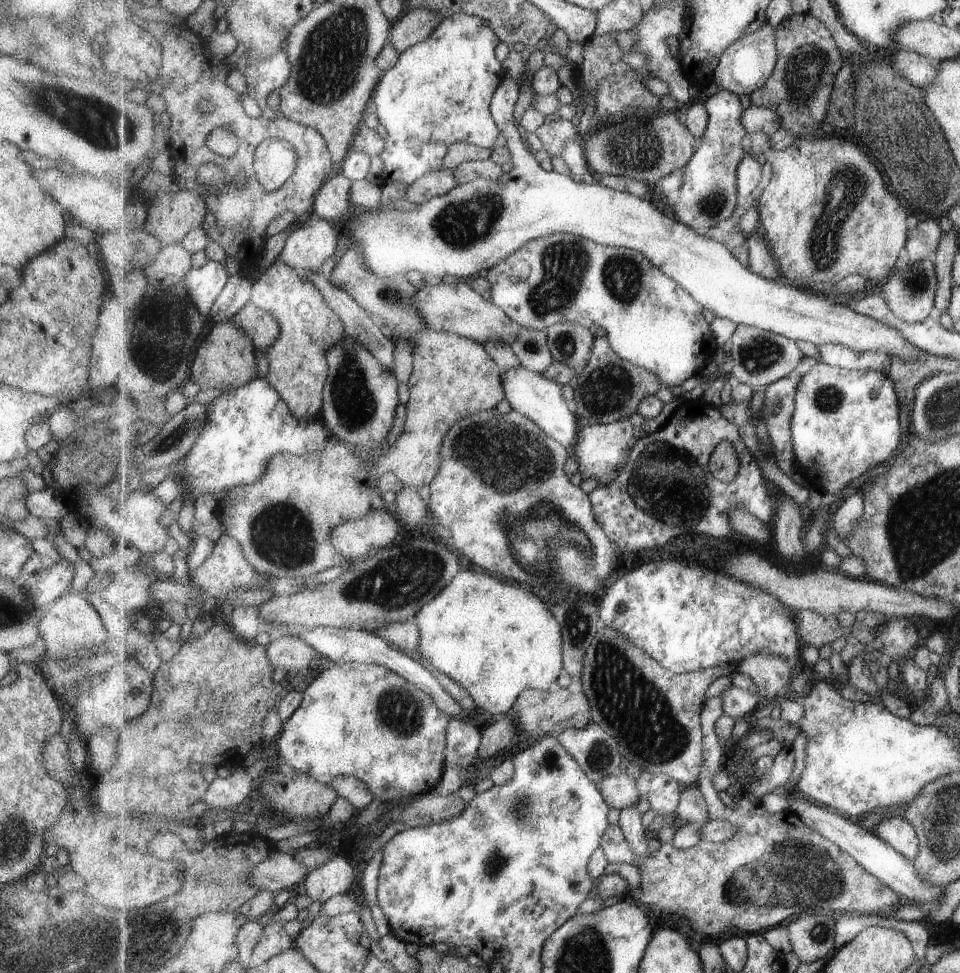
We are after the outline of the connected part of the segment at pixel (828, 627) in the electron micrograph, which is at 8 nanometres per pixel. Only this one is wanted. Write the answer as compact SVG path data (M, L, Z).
M799 610L797 622L803 644L813 646L814 650L830 645L833 640L845 637L848 632L835 615L823 616L822 613L810 610Z

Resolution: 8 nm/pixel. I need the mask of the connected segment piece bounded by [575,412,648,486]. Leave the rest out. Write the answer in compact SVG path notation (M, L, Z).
M638 412L628 419L621 419L607 424L587 424L580 429L576 436L575 458L580 464L580 474L583 478L593 478L598 486L610 485L618 478L619 462L631 454L634 446L648 433L643 430L645 417Z

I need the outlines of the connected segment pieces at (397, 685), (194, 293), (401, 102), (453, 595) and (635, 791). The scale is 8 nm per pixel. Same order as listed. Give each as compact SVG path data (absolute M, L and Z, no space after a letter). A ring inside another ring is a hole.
M335 664L313 680L303 693L301 706L284 722L281 734L275 738L279 757L295 771L327 784L341 775L354 776L362 780L383 805L431 793L441 780L452 718L439 708L430 694L399 673L380 664Z
M209 260L200 269L190 269L185 277L192 301L209 319L213 304L223 292L230 277L225 270L225 265Z
M457 13L443 20L431 38L400 53L397 64L383 74L372 96L373 109L388 134L386 149L381 155L384 166L380 184L403 182L408 186L427 173L441 171L449 146L455 142L474 144L487 150L495 148L502 130L495 122L490 106L504 75L503 63L497 55L501 44L499 35L482 17Z
M465 569L416 614L421 638L420 659L427 660L437 671L444 672L466 688L484 717L509 712L519 694L527 689L551 691L564 670L563 628L551 614L549 606L527 588L515 583Z
M622 772L618 775L609 775L600 780L597 785L611 808L623 810L637 804L639 800L639 786L633 775Z

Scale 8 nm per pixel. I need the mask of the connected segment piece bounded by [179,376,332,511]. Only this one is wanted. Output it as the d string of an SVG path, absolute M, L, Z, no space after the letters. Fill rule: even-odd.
M265 378L255 379L245 387L239 387L231 392L224 392L206 406L206 425L203 427L197 442L186 454L179 468L187 490L193 492L193 498L201 494L212 494L217 502L217 511L221 510L221 502L225 492L245 484L251 484L259 476L263 476L269 468L271 458L277 452L291 452L297 456L322 451L330 442L332 432L323 420L302 419L295 416L286 400L279 391Z

